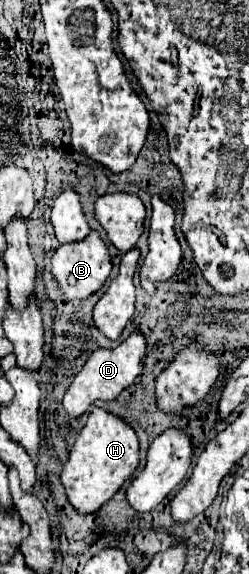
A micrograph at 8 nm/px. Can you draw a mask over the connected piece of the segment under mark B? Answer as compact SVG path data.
M93 230L85 240L79 240L77 244L61 244L51 260L51 272L59 280L59 286L69 300L89 298L91 294L101 290L111 270L113 270L113 264L111 264L109 248L101 240L97 230Z

